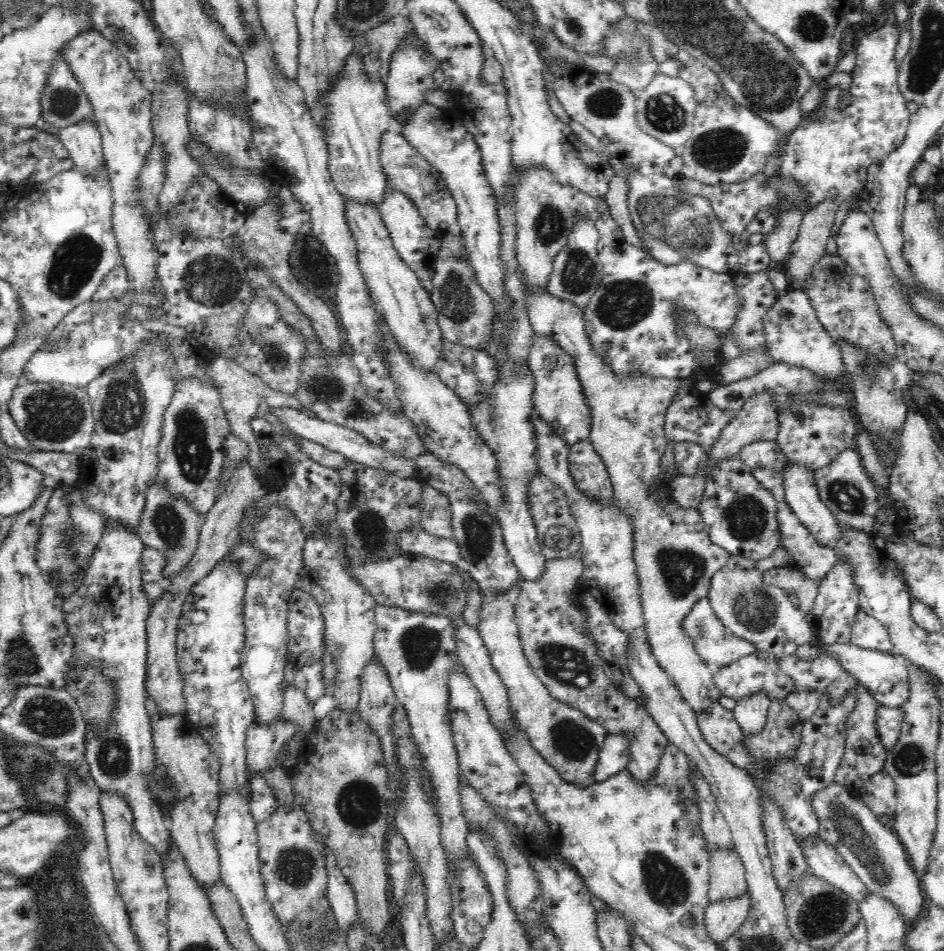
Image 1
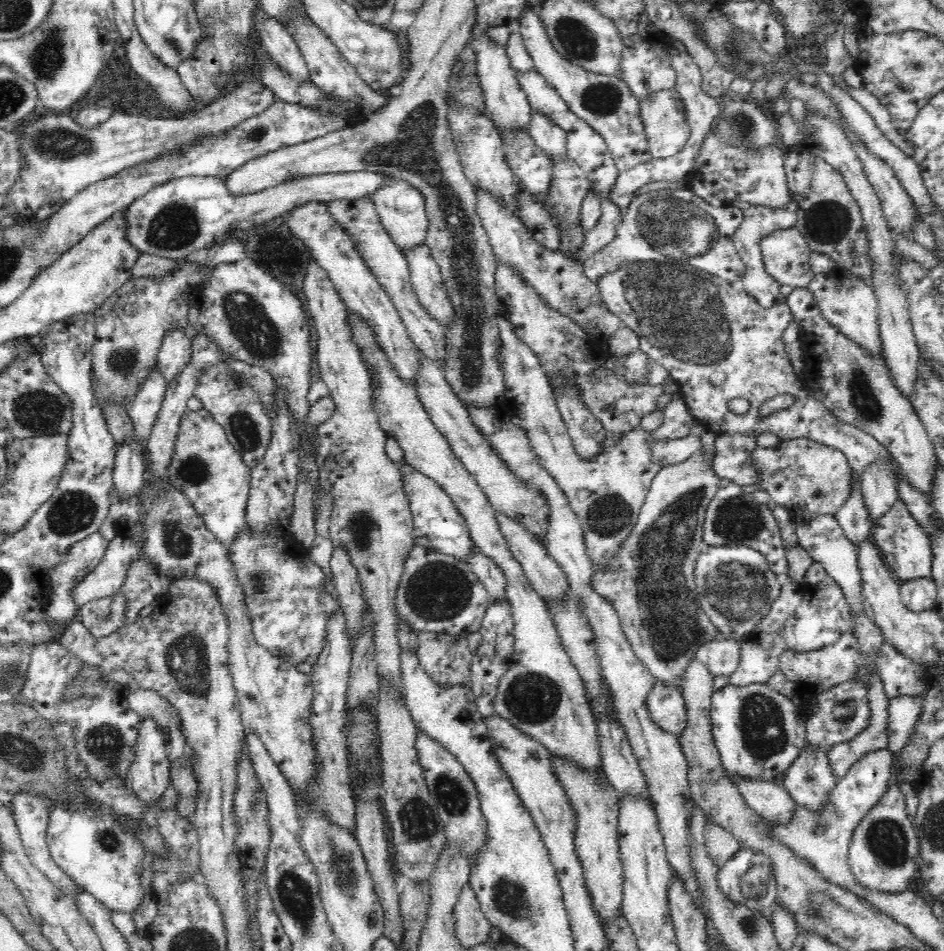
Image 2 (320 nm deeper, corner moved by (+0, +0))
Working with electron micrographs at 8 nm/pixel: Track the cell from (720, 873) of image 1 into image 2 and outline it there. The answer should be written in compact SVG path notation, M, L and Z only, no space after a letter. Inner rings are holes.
M710 820L705 826L704 839L706 839L706 851L718 868L741 848L738 839L728 829Z

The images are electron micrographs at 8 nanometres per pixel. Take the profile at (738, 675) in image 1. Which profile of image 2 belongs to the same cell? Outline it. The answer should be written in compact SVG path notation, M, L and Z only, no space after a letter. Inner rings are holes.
M734 638L714 640L708 645L710 651L706 660L710 673L716 676L732 676L740 662L741 644Z

